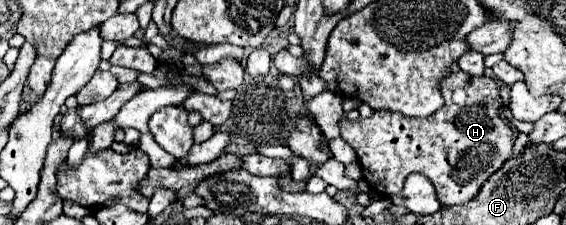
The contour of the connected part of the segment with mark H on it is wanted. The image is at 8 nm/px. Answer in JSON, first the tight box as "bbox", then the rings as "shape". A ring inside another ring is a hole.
{"bbox":[340,72,518,206],"shape":[[[450,72],[438,84],[444,106],[426,118],[406,118],[400,112],[374,110],[370,118],[340,122],[342,138],[354,148],[362,166],[362,178],[380,196],[402,192],[408,174],[424,174],[436,188],[442,206],[466,204],[482,184],[512,156],[518,130],[502,116],[498,84],[488,76]]]}

